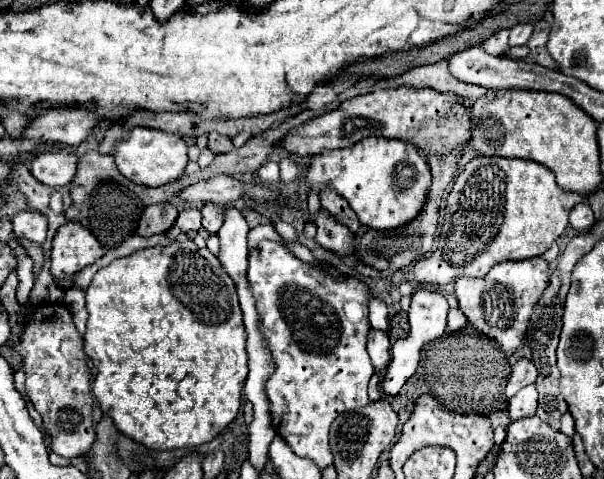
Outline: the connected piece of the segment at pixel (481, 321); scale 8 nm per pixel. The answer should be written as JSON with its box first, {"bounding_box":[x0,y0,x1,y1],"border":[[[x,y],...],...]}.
{"bounding_box":[454,257,548,355],"border":[[[542,257],[522,259],[522,261],[502,261],[490,269],[482,279],[458,277],[454,293],[458,297],[460,309],[466,313],[468,321],[476,331],[498,341],[506,355],[512,355],[524,341],[526,327],[534,305],[538,303],[542,291],[548,287],[548,263]]]}

